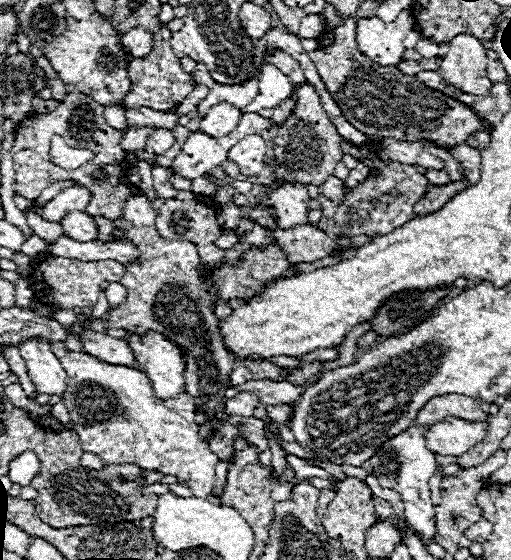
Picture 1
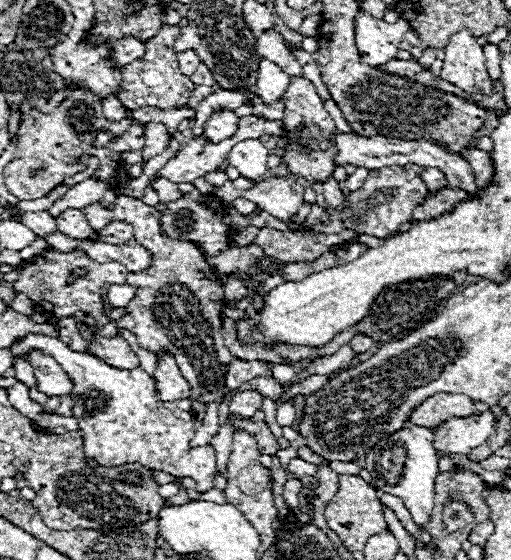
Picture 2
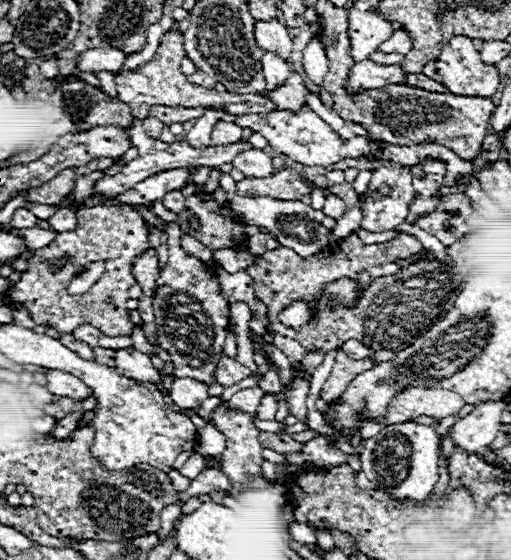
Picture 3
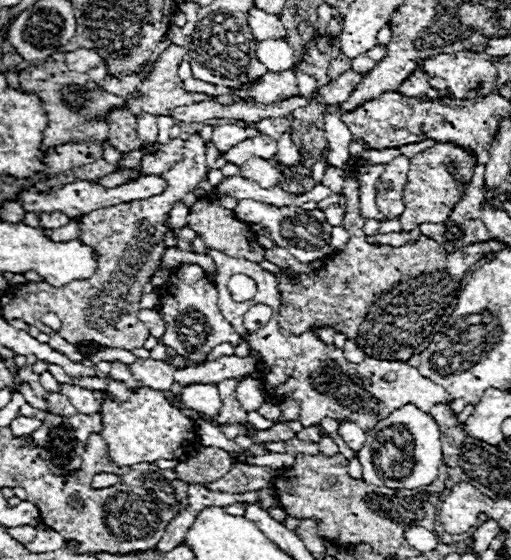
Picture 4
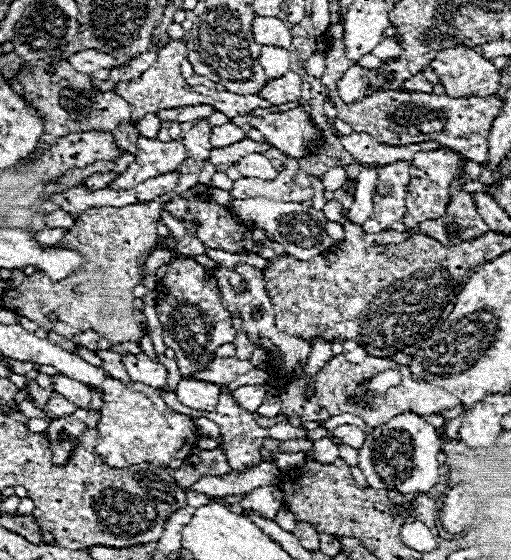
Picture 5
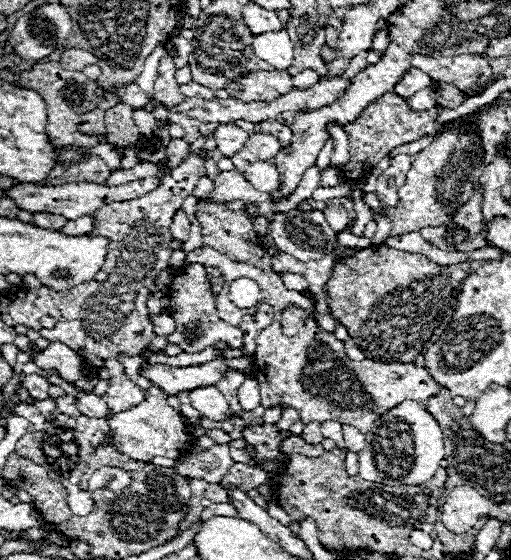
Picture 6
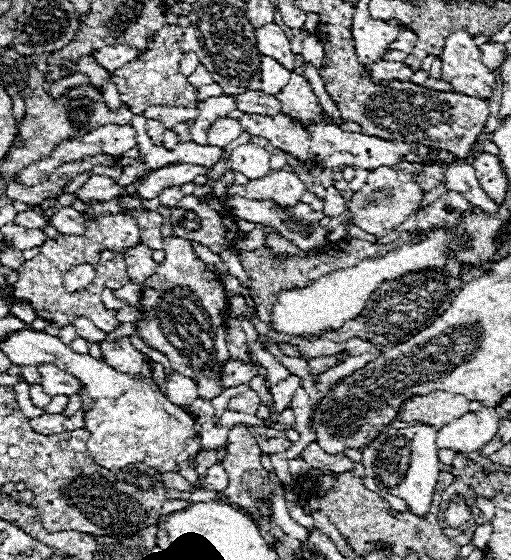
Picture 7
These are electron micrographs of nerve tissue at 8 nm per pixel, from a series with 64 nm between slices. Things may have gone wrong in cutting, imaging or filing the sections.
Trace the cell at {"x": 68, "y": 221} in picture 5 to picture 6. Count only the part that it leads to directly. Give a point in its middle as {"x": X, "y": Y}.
{"x": 48, "y": 221}

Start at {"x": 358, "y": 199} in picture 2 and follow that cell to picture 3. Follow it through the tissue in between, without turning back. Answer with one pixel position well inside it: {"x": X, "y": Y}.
{"x": 387, "y": 203}

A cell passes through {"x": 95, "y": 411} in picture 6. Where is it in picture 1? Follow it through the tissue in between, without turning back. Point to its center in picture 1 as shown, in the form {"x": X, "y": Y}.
{"x": 49, "y": 376}

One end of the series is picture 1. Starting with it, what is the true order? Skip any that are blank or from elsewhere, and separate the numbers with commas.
1, 2, 7, 3, 5, 4, 6

